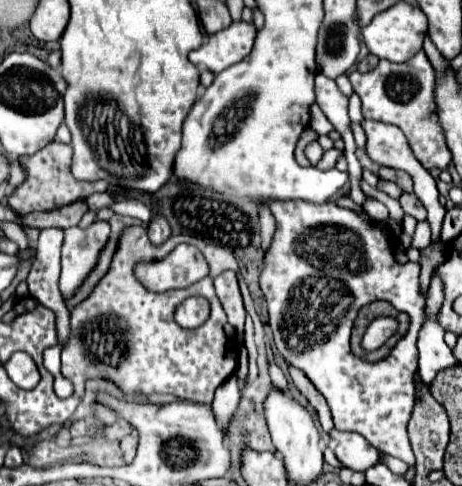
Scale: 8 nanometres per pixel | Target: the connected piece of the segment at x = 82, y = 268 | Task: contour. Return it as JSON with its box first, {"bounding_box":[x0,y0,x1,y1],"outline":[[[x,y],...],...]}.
{"bounding_box":[60,221,110,301],"outline":[[[96,221],[88,229],[70,227],[64,229],[62,243],[62,273],[60,273],[60,293],[68,301],[84,279],[92,273],[98,263],[98,255],[110,237],[110,225],[106,221]]]}

